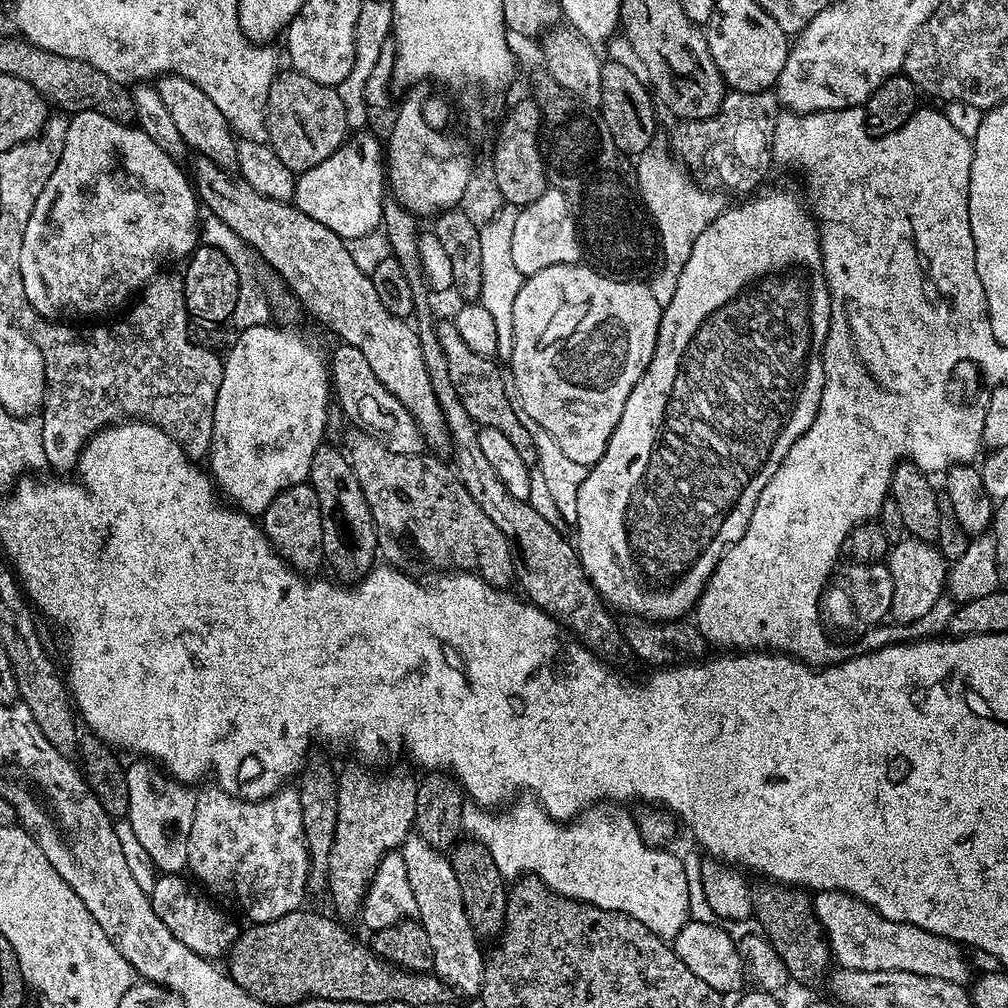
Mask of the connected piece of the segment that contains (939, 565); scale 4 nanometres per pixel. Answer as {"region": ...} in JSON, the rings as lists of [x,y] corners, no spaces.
{"region":[[[901,538],[891,545],[886,557],[890,578],[894,578],[891,619],[897,624],[913,624],[935,609],[946,592],[945,553],[935,543],[915,538]]]}

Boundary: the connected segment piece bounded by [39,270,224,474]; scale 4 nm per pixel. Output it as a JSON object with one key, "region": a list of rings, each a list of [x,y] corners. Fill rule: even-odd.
{"region":[[[161,271],[144,285],[142,295],[131,305],[132,313],[125,318],[124,324],[88,328],[85,332],[79,332],[76,328],[63,328],[60,325],[63,323],[53,323],[56,325],[52,328],[52,344],[45,343],[42,348],[50,361],[50,370],[44,374],[44,416],[39,417],[42,446],[46,450],[49,469],[57,468],[60,474],[71,473],[68,471],[77,467],[80,451],[87,446],[90,437],[110,424],[129,418],[156,424],[193,457],[200,458],[203,452],[205,455],[209,451],[214,426],[214,402],[224,377],[224,362],[219,355],[216,357],[210,349],[195,344],[188,337],[190,317],[184,293],[184,277],[168,271]]]}

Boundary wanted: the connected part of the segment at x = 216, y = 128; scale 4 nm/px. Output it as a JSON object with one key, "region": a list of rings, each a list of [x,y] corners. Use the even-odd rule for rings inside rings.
{"region":[[[165,74],[155,81],[155,87],[158,94],[161,95],[163,105],[170,110],[170,115],[174,118],[174,123],[178,126],[178,131],[184,139],[187,147],[193,153],[213,160],[218,167],[232,170],[236,165],[236,141],[232,127],[222,118],[222,110],[194,86],[186,78],[175,74]]]}

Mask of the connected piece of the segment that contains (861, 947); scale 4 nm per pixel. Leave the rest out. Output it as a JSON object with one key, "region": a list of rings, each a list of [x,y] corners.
{"region":[[[847,892],[815,893],[814,911],[821,928],[824,929],[835,963],[841,968],[867,972],[894,970],[942,978],[955,984],[969,983],[965,949],[955,940],[930,934],[913,924],[895,924]]]}

